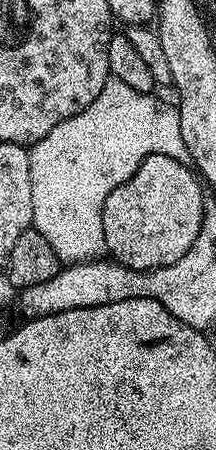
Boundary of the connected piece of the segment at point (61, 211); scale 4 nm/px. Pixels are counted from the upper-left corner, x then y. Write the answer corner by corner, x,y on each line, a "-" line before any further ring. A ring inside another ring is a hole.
113,79
106,82
104,91
88,103
84,111
64,119
60,127
52,127
44,139
29,150
32,167
32,219
33,228
48,239
52,251
64,263
96,261
107,256
102,212
104,203
120,183
124,183
140,167
148,155
168,155
177,161
189,162
184,135
180,135
180,115
173,104
161,101
154,93
141,93

